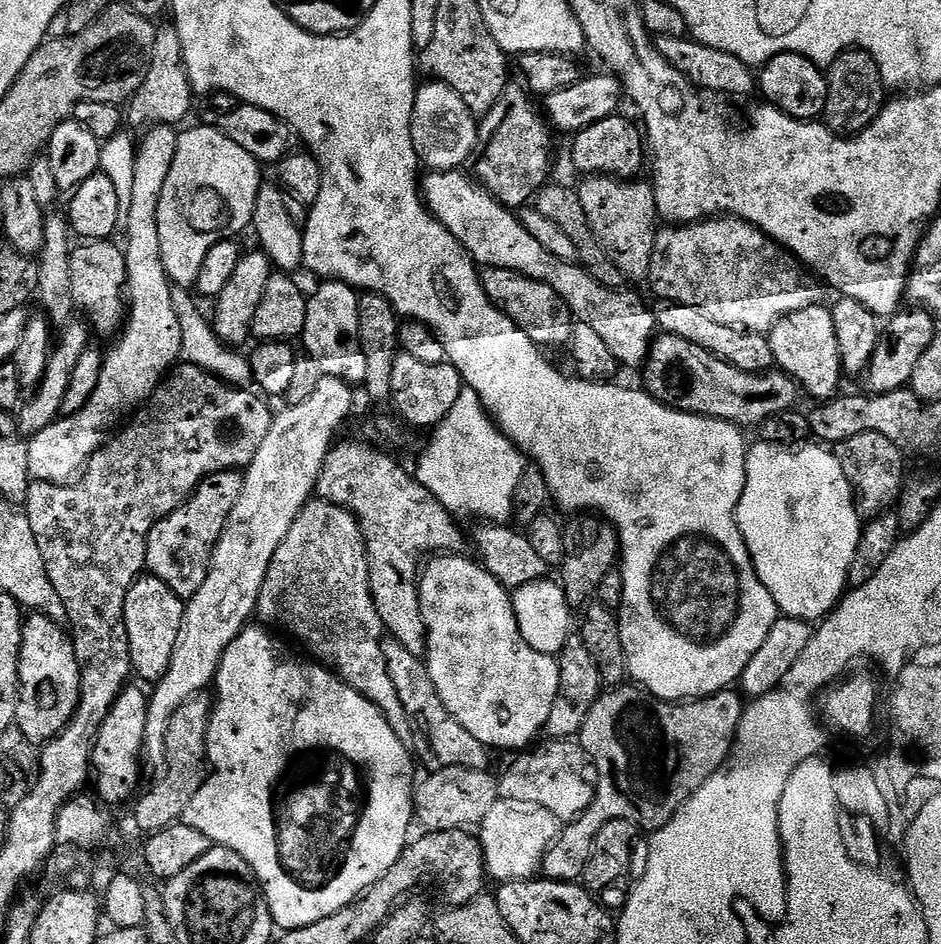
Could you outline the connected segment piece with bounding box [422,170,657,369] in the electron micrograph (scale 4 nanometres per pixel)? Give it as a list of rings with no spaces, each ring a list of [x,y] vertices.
[[[435,170],[427,173],[428,177],[422,180],[422,200],[433,219],[441,224],[451,236],[464,247],[465,252],[472,257],[477,265],[491,270],[501,268],[507,272],[516,272],[519,276],[525,276],[531,280],[542,282],[554,290],[554,294],[561,296],[566,306],[572,311],[573,317],[581,324],[588,324],[590,330],[610,350],[610,354],[616,359],[617,365],[628,368],[639,369],[644,361],[648,359],[648,349],[652,347],[654,333],[657,331],[655,315],[635,296],[632,292],[619,292],[616,288],[606,288],[598,284],[594,277],[584,268],[578,268],[578,264],[554,258],[536,241],[522,226],[519,215],[509,210],[503,204],[497,203],[492,195],[479,183],[473,182],[460,170],[451,172],[437,172]]]

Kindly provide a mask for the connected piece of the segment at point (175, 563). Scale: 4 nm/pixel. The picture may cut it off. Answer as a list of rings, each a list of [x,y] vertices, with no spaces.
[[[239,471],[215,472],[212,476],[207,476],[195,488],[183,506],[173,510],[166,518],[156,521],[150,530],[148,549],[144,555],[147,571],[151,575],[157,576],[162,582],[166,582],[166,586],[170,586],[170,590],[175,596],[181,598],[193,596],[198,590],[198,586],[202,586],[208,573],[208,565],[212,562],[212,552],[216,548],[224,524],[230,518],[230,510],[234,510],[234,502],[238,502],[238,494],[242,494],[243,485],[244,478]]]

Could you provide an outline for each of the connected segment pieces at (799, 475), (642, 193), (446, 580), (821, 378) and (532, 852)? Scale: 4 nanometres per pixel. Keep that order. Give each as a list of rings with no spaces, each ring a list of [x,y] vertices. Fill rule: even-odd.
[[[759,442],[753,445],[746,452],[744,489],[735,515],[736,525],[752,559],[752,569],[785,617],[819,622],[840,603],[848,588],[850,562],[854,562],[858,550],[862,517],[856,513],[852,487],[835,451],[804,448],[808,446],[793,450],[788,446]]]
[[[593,176],[585,179],[585,184],[578,188],[580,205],[586,213],[586,225],[596,235],[602,251],[608,255],[608,260],[624,276],[632,280],[643,281],[648,275],[650,258],[654,250],[656,233],[658,231],[658,213],[656,211],[656,192],[651,183],[636,184],[640,182],[625,182],[620,178],[610,176]]]
[[[440,554],[429,559],[432,561],[423,565],[418,580],[420,623],[426,637],[426,652],[428,648],[428,676],[434,682],[434,690],[438,690],[444,709],[462,730],[474,734],[485,748],[527,749],[540,727],[548,724],[550,706],[554,706],[554,698],[558,698],[560,661],[555,656],[538,654],[538,650],[521,638],[509,589],[500,585],[475,559],[456,555],[460,554]]]
[[[816,302],[809,303],[807,308],[791,312],[781,316],[777,320],[771,332],[767,333],[768,345],[772,351],[771,359],[776,360],[775,367],[779,371],[785,372],[796,381],[801,389],[804,388],[813,396],[813,401],[823,402],[831,400],[837,395],[842,373],[840,371],[840,351],[838,350],[838,340],[834,338],[834,320],[832,313],[827,307],[819,308]]]
[[[500,800],[486,814],[478,829],[487,875],[491,879],[493,876],[496,882],[533,879],[541,869],[545,854],[553,844],[557,843],[561,835],[560,828],[562,828],[561,821],[557,820],[554,814],[550,814],[550,810],[534,806],[534,802]]]

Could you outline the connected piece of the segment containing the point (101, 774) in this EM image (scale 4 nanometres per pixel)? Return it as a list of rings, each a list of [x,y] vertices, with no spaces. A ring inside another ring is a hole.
[[[126,686],[120,691],[120,696],[106,714],[92,741],[90,768],[94,773],[94,784],[96,780],[95,795],[108,804],[124,804],[137,795],[136,787],[140,784],[140,750],[146,744],[144,730],[148,717],[148,698],[147,691]]]

